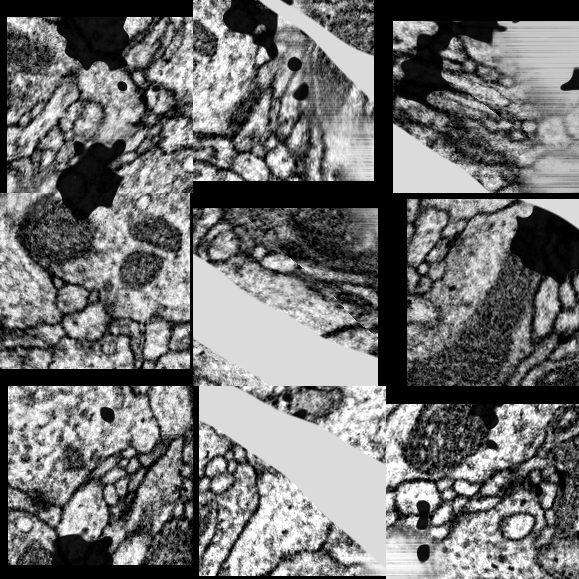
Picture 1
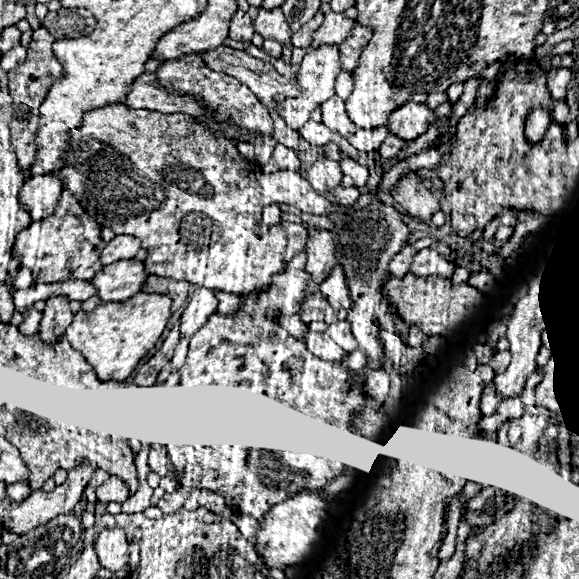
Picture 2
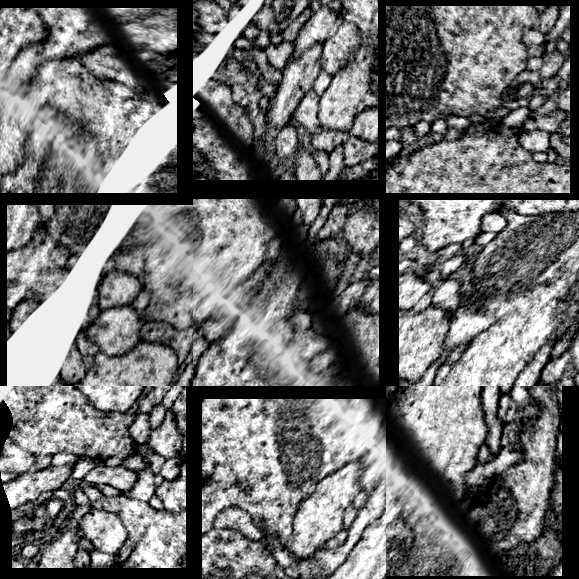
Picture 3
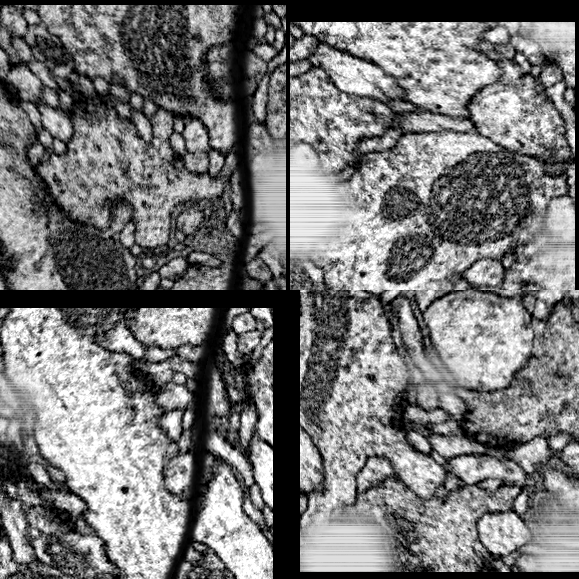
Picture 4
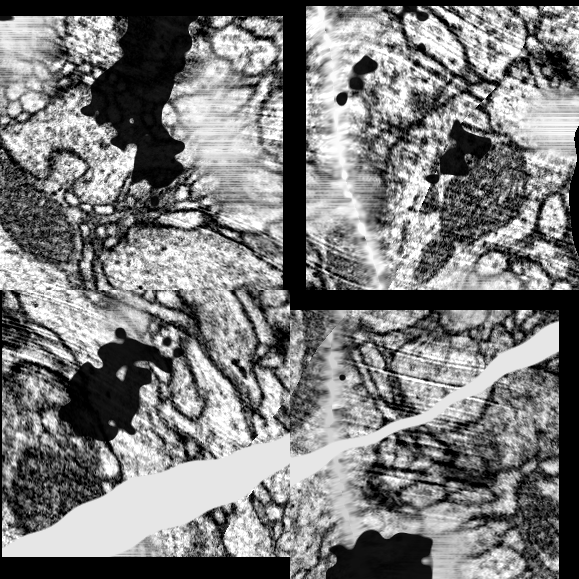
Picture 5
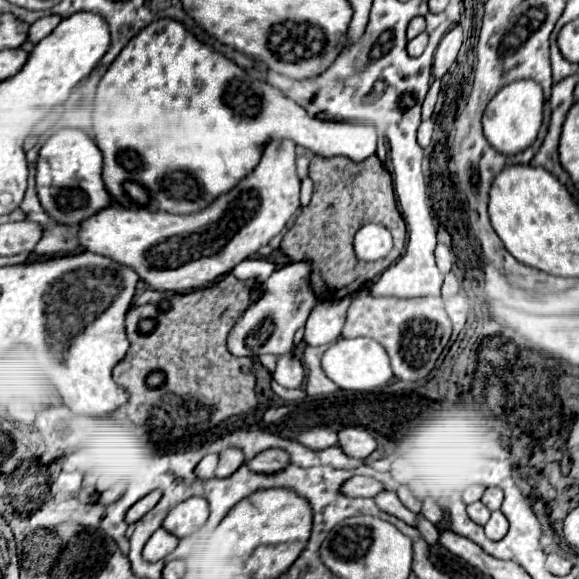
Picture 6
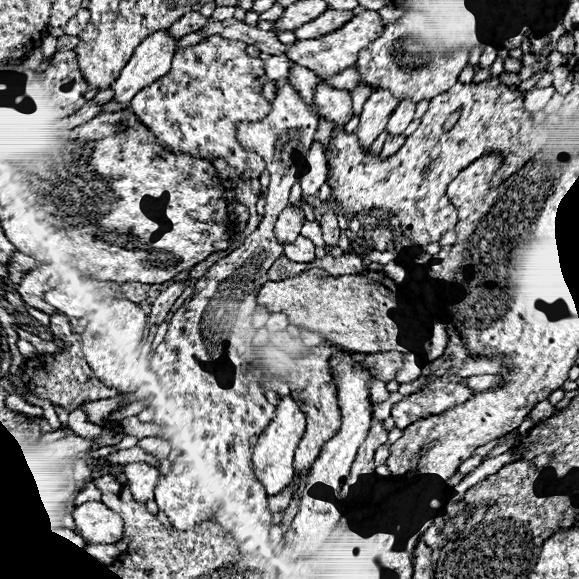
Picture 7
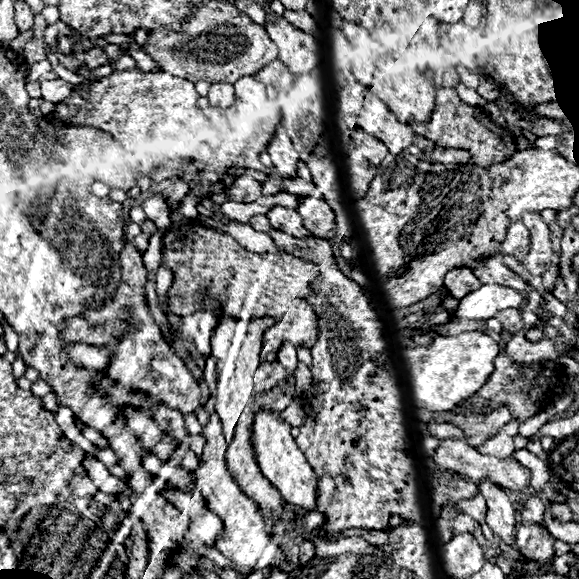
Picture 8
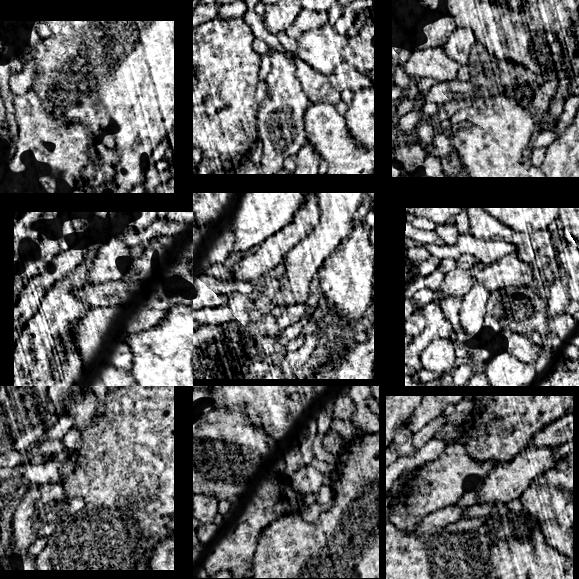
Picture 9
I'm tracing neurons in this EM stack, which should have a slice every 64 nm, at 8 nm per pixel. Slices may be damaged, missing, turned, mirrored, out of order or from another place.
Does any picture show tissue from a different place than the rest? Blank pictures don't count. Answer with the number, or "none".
6

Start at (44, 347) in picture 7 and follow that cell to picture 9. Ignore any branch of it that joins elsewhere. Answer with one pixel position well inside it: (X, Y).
(443, 149)

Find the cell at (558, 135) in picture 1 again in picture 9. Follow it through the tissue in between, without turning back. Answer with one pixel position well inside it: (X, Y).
(318, 88)

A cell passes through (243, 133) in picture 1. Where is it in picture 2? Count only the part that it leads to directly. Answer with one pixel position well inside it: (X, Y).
(318, 309)

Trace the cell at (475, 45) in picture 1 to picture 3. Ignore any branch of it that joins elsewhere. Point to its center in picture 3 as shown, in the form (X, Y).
(265, 19)

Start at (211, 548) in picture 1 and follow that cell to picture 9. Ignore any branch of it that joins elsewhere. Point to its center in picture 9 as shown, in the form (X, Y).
(441, 484)

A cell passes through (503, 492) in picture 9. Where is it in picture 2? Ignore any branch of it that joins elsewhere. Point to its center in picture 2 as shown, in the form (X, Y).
(212, 30)

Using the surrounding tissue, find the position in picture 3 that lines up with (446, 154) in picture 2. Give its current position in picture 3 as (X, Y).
(404, 181)

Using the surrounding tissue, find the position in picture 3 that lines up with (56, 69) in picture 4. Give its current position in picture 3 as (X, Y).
(517, 107)

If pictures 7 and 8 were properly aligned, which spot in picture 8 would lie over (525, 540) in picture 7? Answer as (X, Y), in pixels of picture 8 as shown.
(24, 527)

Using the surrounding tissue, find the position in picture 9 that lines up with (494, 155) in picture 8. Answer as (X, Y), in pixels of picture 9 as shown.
(406, 521)

